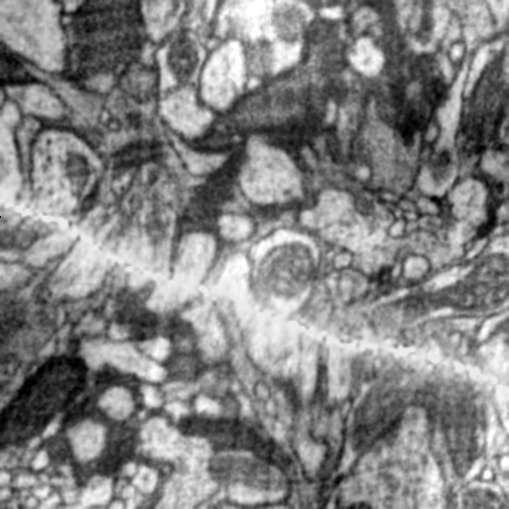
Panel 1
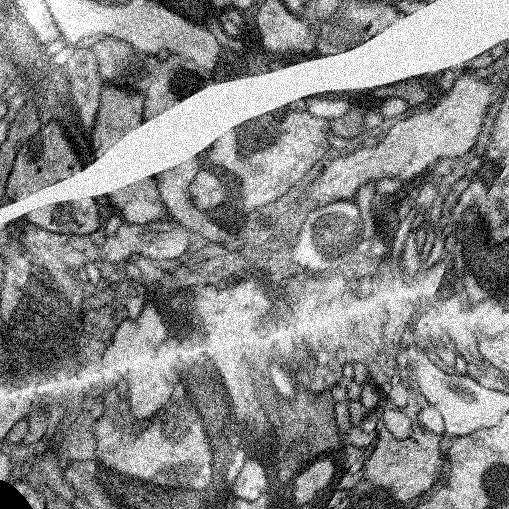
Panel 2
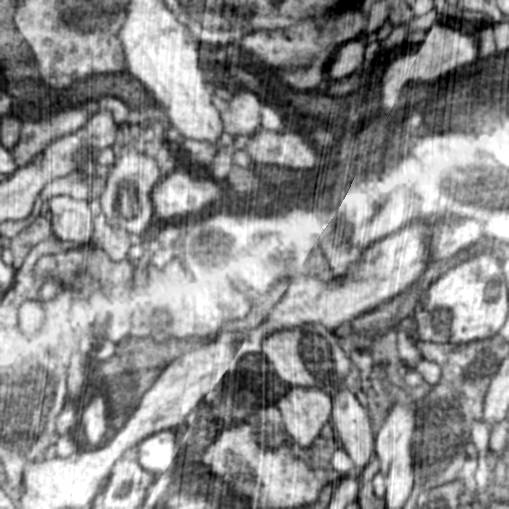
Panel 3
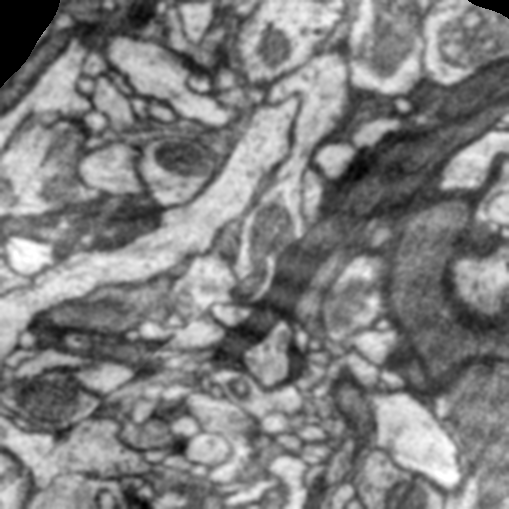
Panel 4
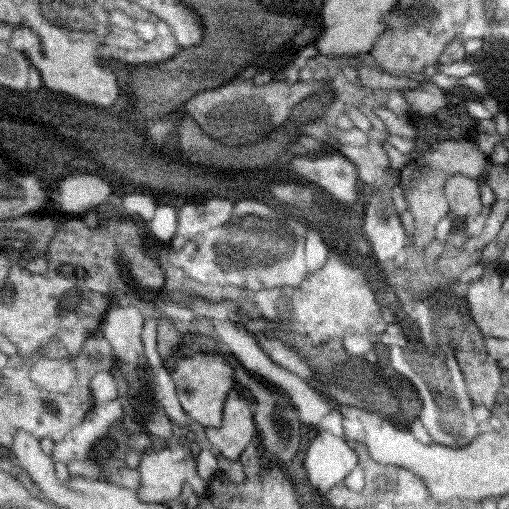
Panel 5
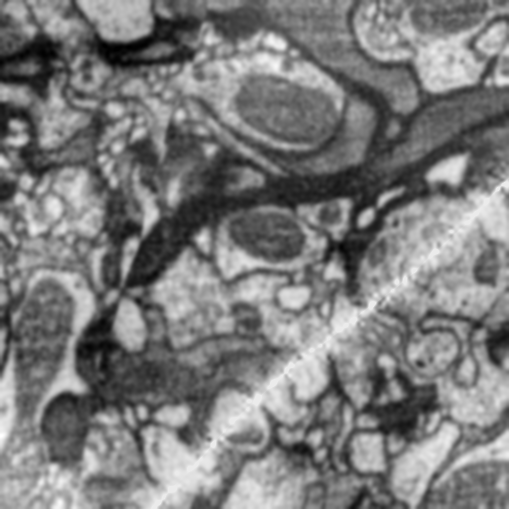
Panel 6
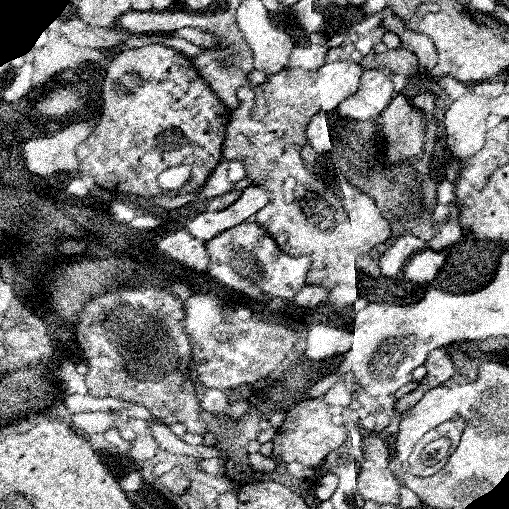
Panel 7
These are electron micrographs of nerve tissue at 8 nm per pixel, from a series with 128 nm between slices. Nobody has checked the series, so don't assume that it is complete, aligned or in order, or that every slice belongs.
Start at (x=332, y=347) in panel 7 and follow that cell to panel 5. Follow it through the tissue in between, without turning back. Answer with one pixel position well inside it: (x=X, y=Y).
(x=385, y=232)

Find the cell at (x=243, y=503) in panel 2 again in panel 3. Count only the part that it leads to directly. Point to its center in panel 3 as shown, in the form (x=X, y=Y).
(x=127, y=487)

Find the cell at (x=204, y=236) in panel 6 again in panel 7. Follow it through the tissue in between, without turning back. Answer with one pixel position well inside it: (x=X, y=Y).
(x=309, y=295)

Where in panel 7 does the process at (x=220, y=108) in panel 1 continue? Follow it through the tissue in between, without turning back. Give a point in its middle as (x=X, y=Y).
(x=370, y=99)

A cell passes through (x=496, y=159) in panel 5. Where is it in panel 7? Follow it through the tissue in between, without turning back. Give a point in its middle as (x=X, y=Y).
(x=324, y=489)

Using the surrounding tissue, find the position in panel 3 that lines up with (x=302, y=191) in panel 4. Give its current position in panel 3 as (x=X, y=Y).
(x=343, y=220)

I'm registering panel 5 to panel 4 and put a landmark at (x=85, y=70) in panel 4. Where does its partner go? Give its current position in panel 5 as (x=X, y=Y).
(x=167, y=500)

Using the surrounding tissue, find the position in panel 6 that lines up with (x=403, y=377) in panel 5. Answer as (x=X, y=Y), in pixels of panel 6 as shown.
(x=62, y=406)

